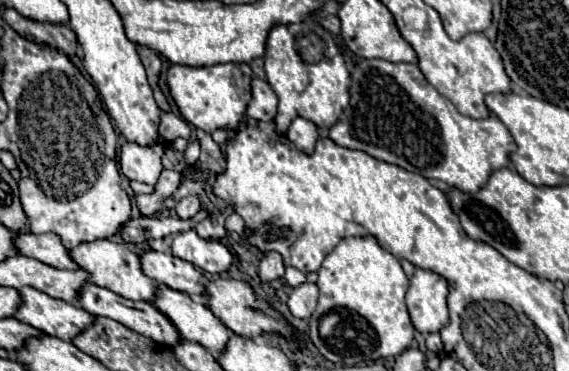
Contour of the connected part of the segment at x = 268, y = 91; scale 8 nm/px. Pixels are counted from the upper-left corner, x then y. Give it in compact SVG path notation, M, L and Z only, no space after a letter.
M254 78L252 80L252 100L248 102L246 116L264 120L264 122L274 120L276 106L278 106L278 98L276 98L274 90L270 88L270 84L266 80Z

